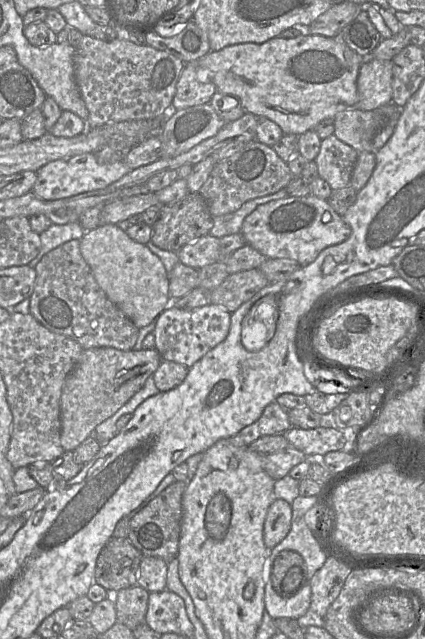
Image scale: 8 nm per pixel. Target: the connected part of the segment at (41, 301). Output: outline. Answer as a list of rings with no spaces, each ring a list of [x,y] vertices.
[[[70,240],[45,254],[34,267],[36,280],[30,299],[30,314],[50,331],[75,340],[84,349],[113,347],[132,350],[139,328],[107,297],[96,282],[89,265],[80,251],[80,240]]]

